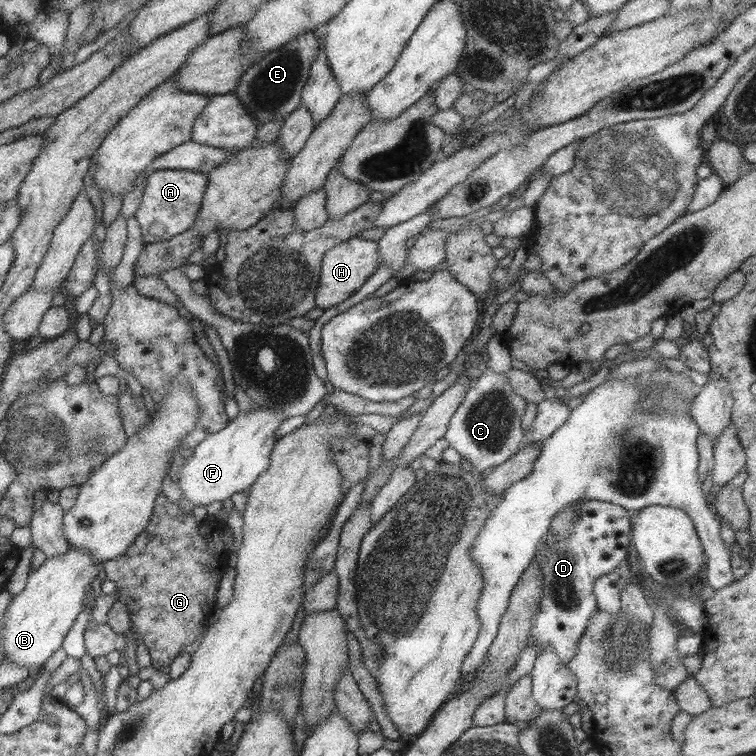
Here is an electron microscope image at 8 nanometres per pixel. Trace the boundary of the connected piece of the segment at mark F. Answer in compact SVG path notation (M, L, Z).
M253 405L251 412L238 412L221 430L207 435L193 447L193 453L179 468L177 485L183 498L195 506L206 506L214 500L223 502L235 492L247 490L267 469L275 444L274 430L283 419L281 412L269 408L261 410Z

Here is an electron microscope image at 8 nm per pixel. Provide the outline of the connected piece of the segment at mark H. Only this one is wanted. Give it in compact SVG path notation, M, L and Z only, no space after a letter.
M351 237L323 254L320 263L319 285L315 291L315 307L326 309L351 297L378 267L377 244L373 240Z

